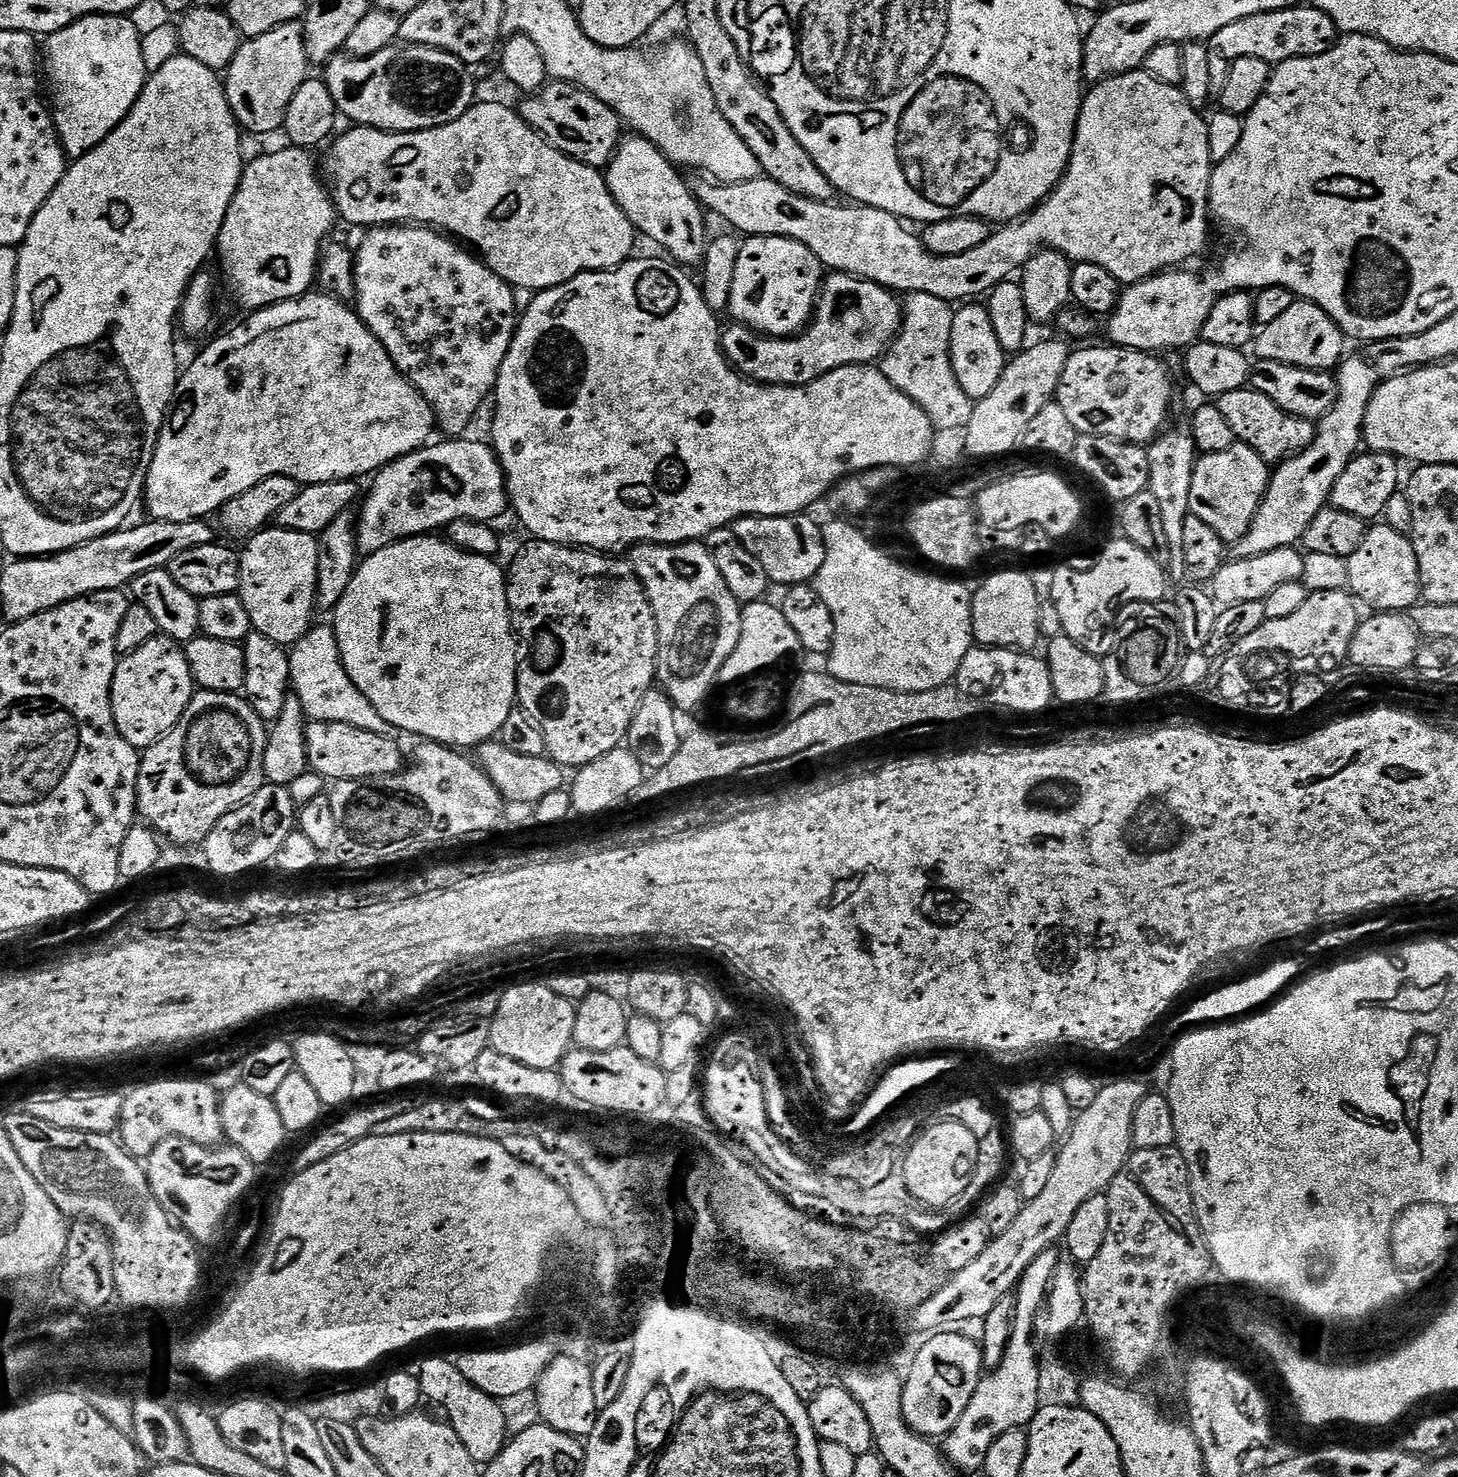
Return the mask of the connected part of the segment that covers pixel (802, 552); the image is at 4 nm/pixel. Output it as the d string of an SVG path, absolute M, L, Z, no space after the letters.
M808 514L795 516L743 516L731 525L732 533L738 540L766 566L766 574L773 585L807 584L815 581L822 562L826 562L824 529L808 517Z

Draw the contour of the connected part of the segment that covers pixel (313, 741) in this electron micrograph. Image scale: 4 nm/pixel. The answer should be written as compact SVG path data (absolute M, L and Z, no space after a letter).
M334 720L309 723L308 767L332 782L341 780L367 781L373 776L391 776L405 767L405 749L383 731L371 732Z

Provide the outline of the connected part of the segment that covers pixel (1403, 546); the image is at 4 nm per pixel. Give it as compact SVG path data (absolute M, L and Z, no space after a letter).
M1385 522L1369 527L1362 546L1347 557L1349 582L1347 587L1361 605L1369 604L1376 612L1404 612L1421 603L1420 563L1411 539L1403 531Z

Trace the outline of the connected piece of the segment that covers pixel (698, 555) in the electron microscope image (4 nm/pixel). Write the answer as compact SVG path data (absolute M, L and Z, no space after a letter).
M700 542L687 544L638 544L631 549L630 563L637 576L648 591L652 609L656 615L656 625L660 631L660 659L672 660L672 652L692 652L688 668L696 672L708 672L708 680L718 680L720 667L730 658L742 630L740 617L742 605L730 594L726 582L716 565L716 558L711 547L703 548Z

